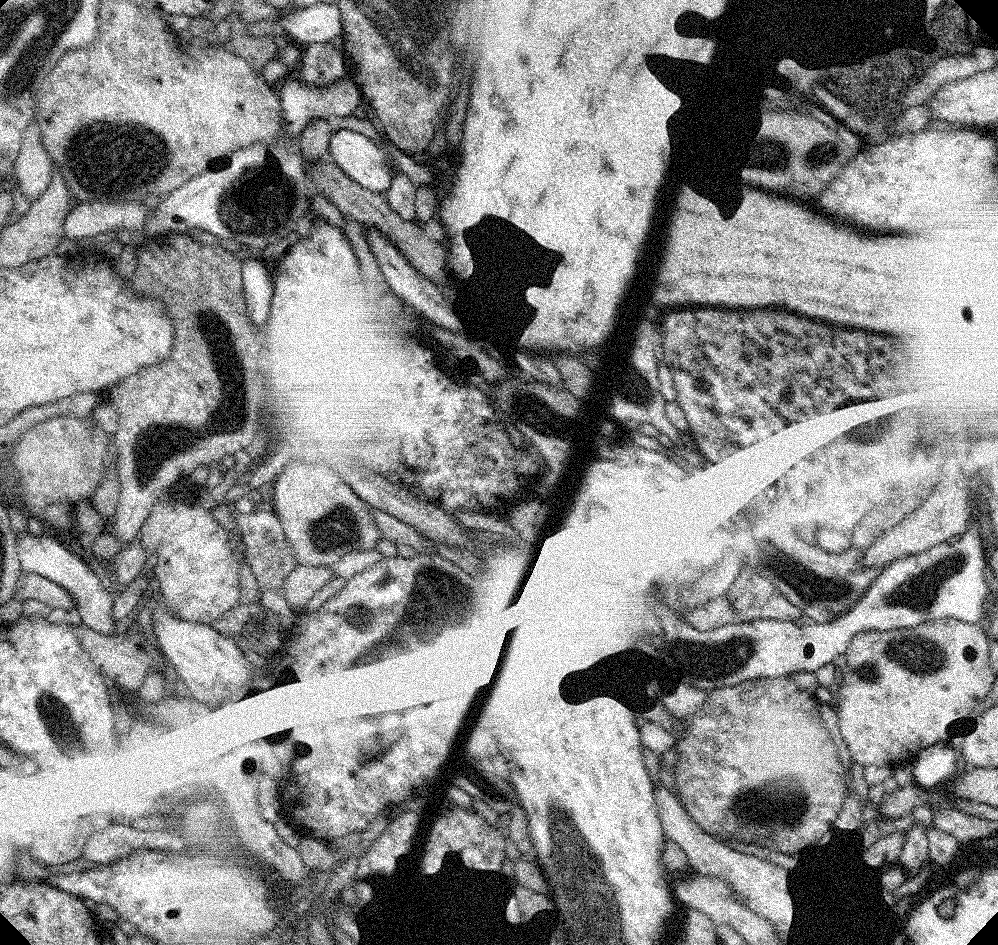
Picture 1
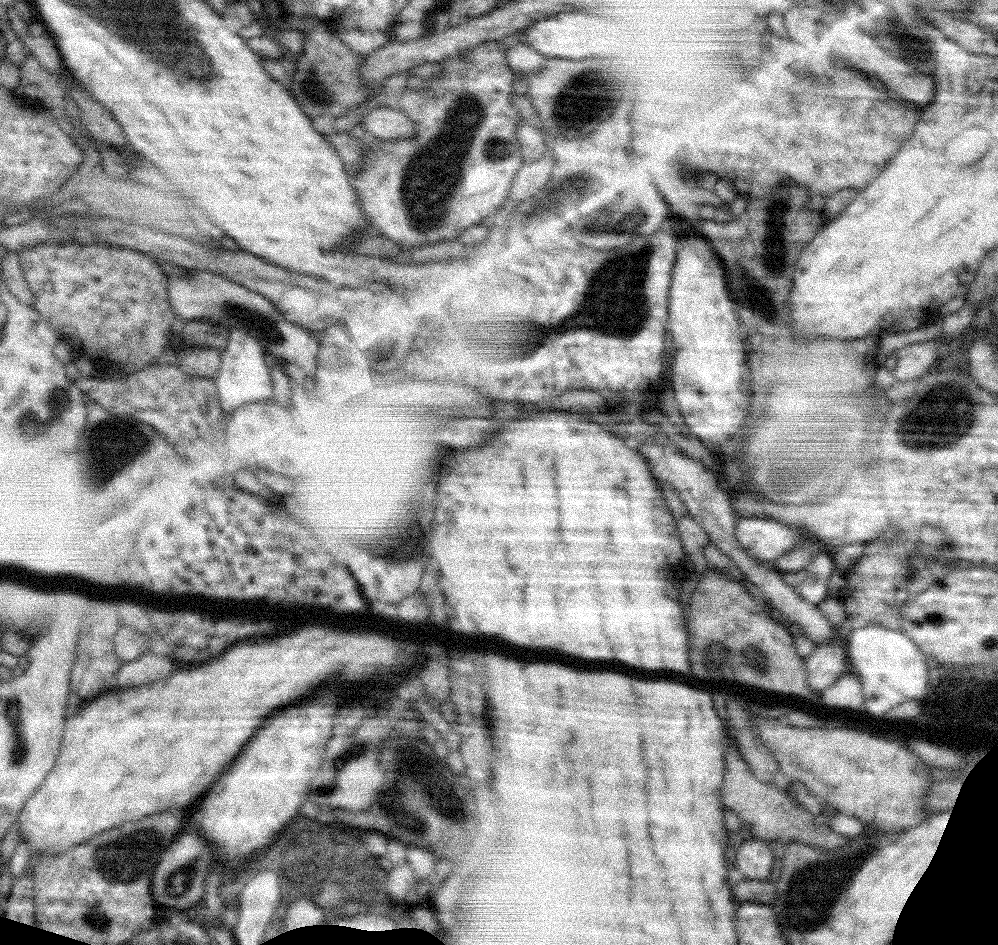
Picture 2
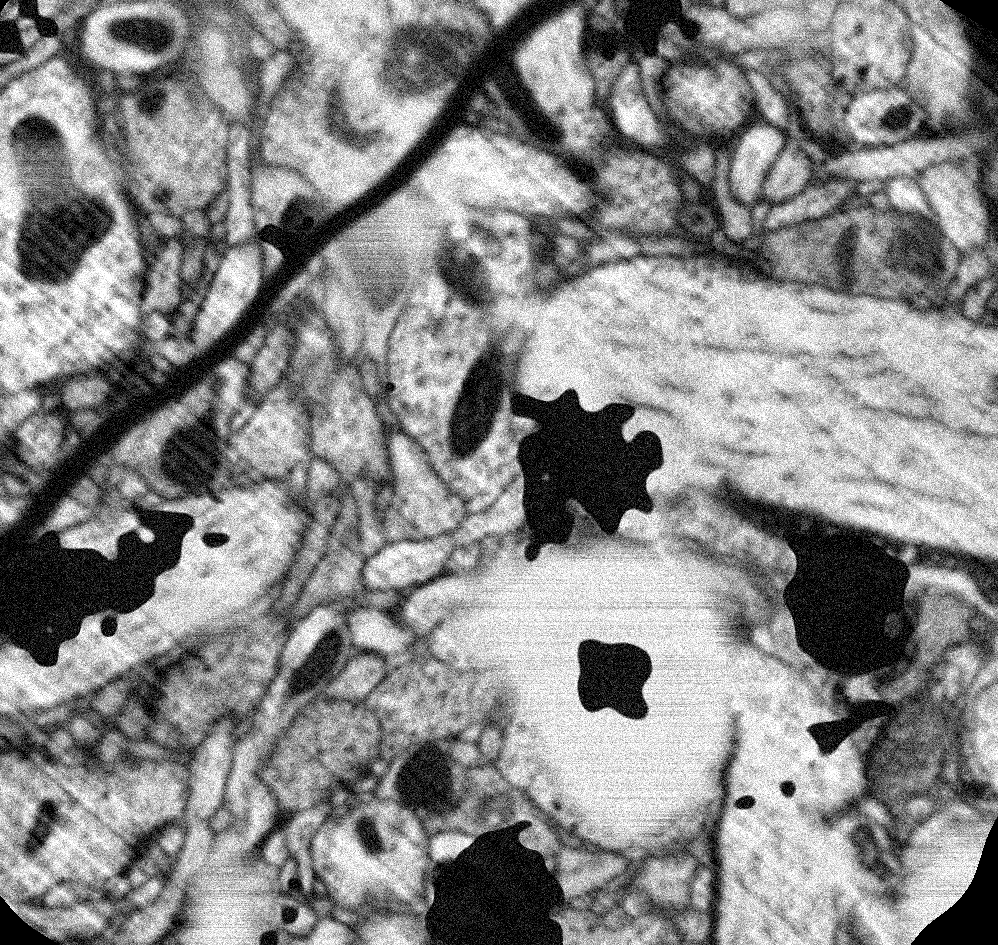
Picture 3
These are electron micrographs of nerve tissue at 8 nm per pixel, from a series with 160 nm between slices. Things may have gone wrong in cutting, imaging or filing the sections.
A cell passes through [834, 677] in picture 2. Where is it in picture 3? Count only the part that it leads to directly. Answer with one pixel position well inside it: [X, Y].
[904, 194]

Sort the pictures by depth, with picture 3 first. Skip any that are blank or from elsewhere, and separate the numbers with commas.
3, 2, 1

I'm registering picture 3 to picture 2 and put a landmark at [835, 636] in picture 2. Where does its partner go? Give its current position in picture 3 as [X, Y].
[860, 154]

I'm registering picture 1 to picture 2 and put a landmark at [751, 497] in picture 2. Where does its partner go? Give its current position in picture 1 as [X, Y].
[324, 199]

